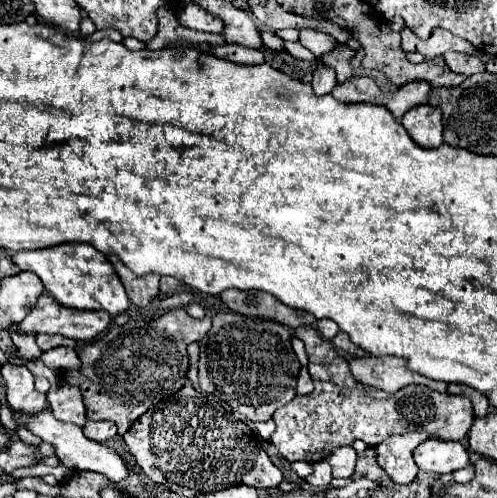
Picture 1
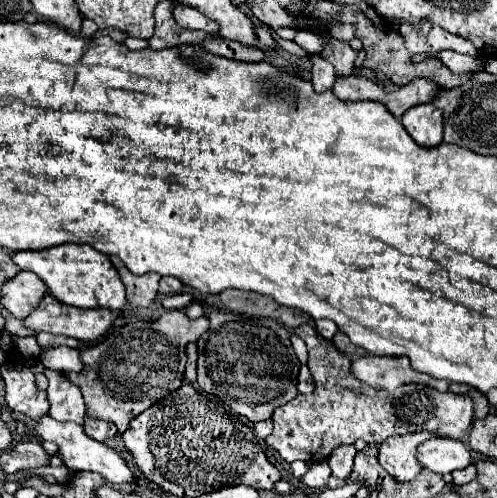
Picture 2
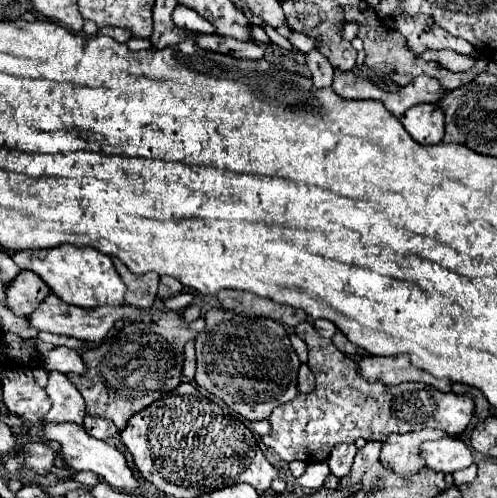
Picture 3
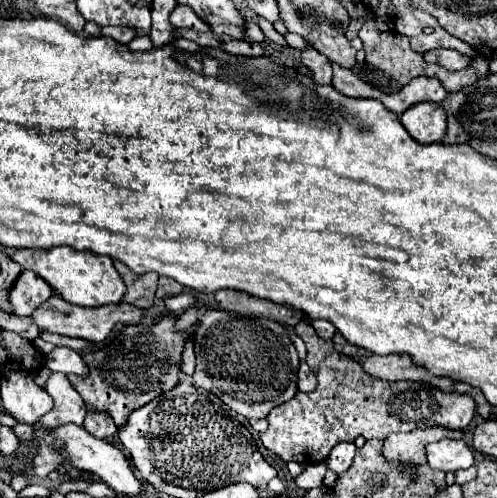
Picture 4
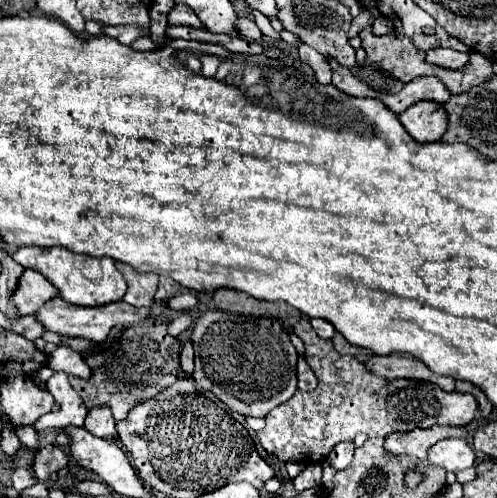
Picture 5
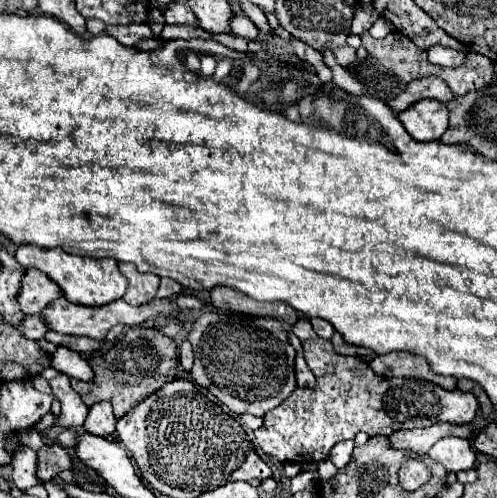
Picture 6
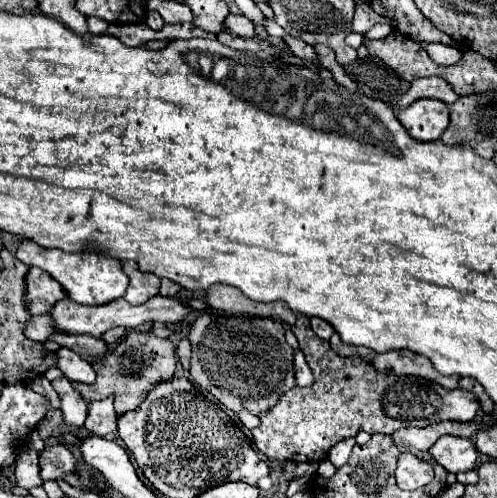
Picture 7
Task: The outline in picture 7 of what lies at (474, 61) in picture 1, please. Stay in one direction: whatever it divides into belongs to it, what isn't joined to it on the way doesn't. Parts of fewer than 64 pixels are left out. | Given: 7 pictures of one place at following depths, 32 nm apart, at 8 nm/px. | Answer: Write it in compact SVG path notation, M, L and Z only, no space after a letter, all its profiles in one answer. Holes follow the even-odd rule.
M420 44L420 48L424 48L428 52L428 56L436 62L436 64L442 64L442 66L450 66L450 64L456 64L460 62L462 58L462 52L458 48L452 48L452 46L442 46L442 44Z

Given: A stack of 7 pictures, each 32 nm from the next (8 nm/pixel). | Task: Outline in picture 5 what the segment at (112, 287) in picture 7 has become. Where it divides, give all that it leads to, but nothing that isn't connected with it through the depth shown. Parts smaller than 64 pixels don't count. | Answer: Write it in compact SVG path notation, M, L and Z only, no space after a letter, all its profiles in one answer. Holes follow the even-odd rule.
M22 246L12 256L24 268L38 270L44 274L58 290L64 300L78 306L104 306L116 300L122 300L126 294L126 280L116 270L112 258L92 258L84 254L74 254L66 248L36 248L36 246Z

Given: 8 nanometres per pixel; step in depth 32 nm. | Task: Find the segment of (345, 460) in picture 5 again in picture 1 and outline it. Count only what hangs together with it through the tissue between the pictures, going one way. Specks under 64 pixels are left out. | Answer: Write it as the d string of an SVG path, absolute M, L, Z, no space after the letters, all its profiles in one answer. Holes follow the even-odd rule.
M340 446L328 456L328 464L332 466L334 478L350 478L356 466L356 450L352 446Z

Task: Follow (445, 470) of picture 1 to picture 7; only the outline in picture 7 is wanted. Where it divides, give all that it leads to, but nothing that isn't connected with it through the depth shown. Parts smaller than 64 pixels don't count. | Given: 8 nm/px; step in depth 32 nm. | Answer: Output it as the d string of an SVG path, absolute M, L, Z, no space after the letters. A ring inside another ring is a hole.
M442 436L432 448L430 456L442 464L448 472L466 472L476 468L478 452L470 438L460 436Z

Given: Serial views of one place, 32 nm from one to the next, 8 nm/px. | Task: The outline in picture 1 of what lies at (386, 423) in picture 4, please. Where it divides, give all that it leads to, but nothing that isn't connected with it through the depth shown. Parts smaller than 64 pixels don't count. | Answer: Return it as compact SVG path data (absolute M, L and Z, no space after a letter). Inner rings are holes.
M312 326L296 328L296 336L306 344L306 352L310 358L308 370L310 370L310 376L314 380L314 392L308 396L296 396L286 406L278 408L272 416L272 420L276 422L276 430L268 442L274 444L278 448L278 452L288 462L296 462L296 460L304 460L310 464L320 462L320 460L326 460L334 448L352 444L354 440L364 440L368 446L376 446L376 444L384 442L388 436L406 434L412 430L426 432L432 438L440 438L440 440L462 440L462 438L466 438L466 434L474 422L470 398L454 396L454 394L440 394L436 390L430 390L428 386L412 386L412 384L400 388L394 394L386 394L378 388L370 388L370 386L356 382L352 378L352 374L346 370L346 358L338 356L338 352L330 344L330 340L324 340Z

